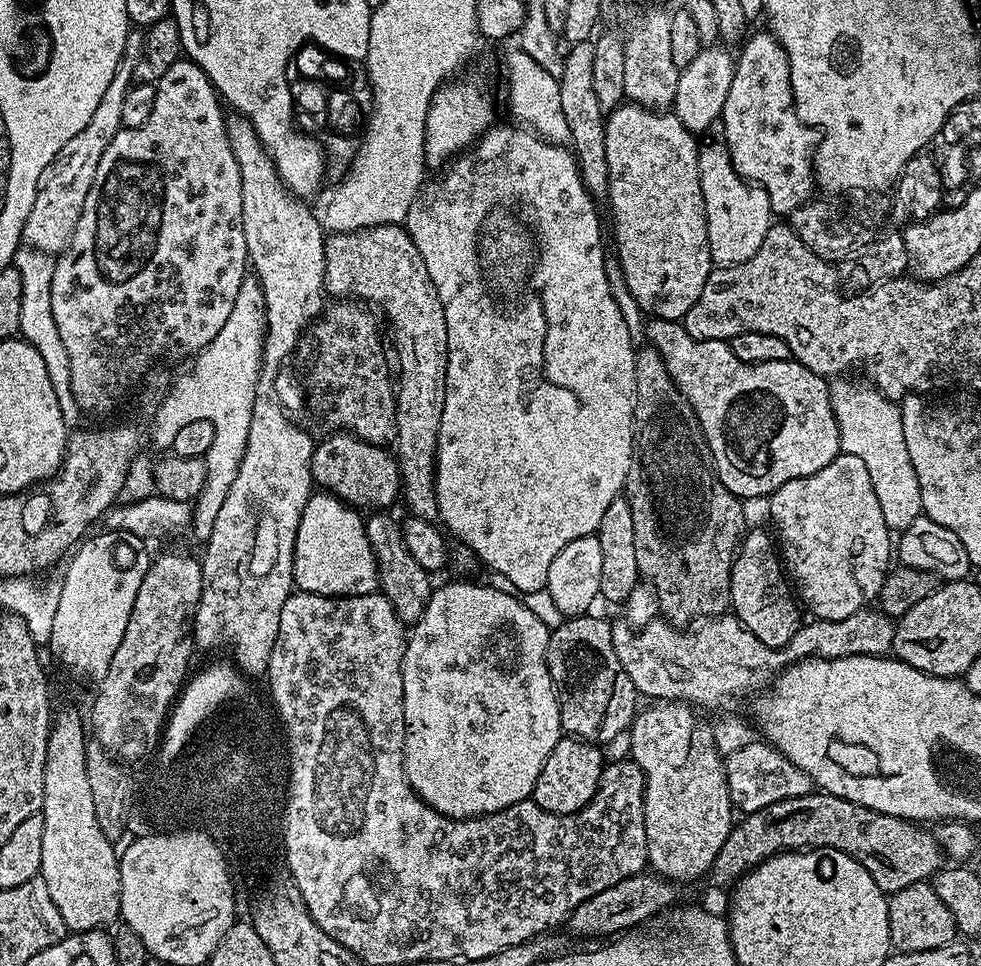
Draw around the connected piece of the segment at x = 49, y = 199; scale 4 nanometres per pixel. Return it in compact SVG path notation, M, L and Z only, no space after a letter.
M131 29L127 36L123 56L119 60L118 70L115 71L106 92L102 94L102 99L98 102L90 122L78 134L74 134L65 146L62 146L62 150L55 156L50 166L40 175L34 205L23 224L21 239L27 247L40 249L54 256L63 252L72 239L78 218L81 216L81 207L84 205L90 186L93 185L94 174L97 173L102 154L122 127L123 99L133 83L137 60L141 56L143 45L143 33L139 29Z

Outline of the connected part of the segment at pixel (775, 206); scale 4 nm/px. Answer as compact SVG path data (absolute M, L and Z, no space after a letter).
M761 30L757 36L752 36L744 44L740 56L735 57L734 78L730 82L730 90L726 94L726 102L722 106L719 123L724 124L722 139L728 148L734 170L740 177L760 188L766 198L770 198L773 213L780 218L791 217L800 204L807 204L813 199L814 193L814 157L818 136L813 129L798 118L792 83L790 82L790 66L788 55L771 32Z

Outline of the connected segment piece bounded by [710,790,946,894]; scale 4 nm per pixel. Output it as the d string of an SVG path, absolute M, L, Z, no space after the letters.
M823 790L813 791L807 796L800 796L797 800L783 800L777 804L766 806L762 812L750 812L743 817L744 821L733 827L732 833L722 842L722 850L718 850L716 861L712 863L710 881L716 888L735 885L740 877L747 875L752 868L756 868L771 856L779 856L789 850L804 850L809 848L833 848L850 858L854 858L874 878L874 882L885 894L898 890L906 890L906 886L923 884L931 881L937 871L945 867L946 857L927 827L919 823L903 820L901 816L882 814L878 810L870 810L866 806L858 806L858 802L850 802L846 798L829 796Z

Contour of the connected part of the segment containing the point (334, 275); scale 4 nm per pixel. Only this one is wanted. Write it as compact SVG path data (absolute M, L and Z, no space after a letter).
M378 225L356 232L331 233L325 239L324 287L338 298L392 304L392 324L400 328L394 334L400 364L394 452L401 476L401 497L411 515L433 521L439 517L435 479L437 434L445 409L448 339L445 310L432 275L403 225Z

